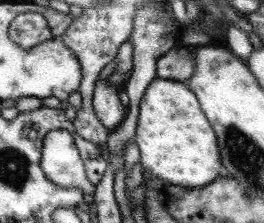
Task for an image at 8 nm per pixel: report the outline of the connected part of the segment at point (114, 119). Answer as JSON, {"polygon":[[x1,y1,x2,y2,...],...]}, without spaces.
{"polygon":[[106,79,95,82,93,94,91,97,91,104,98,121,104,125,109,132,114,131,125,118,126,107,122,106,120,103,116,88,110,84,108,86,108,84,106,84]]}

